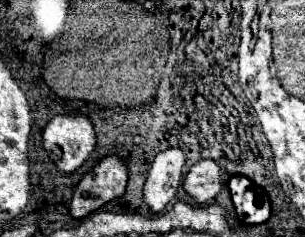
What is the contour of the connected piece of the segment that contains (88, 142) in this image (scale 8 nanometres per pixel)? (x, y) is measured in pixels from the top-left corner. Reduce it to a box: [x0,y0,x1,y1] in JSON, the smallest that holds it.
[42,112,96,172]

